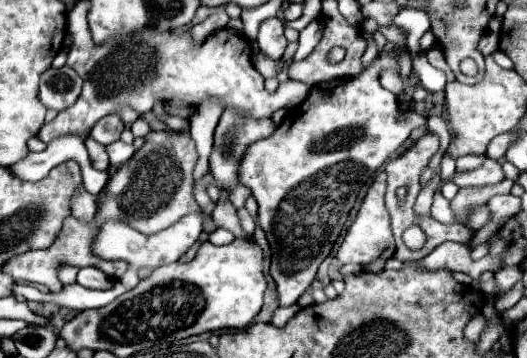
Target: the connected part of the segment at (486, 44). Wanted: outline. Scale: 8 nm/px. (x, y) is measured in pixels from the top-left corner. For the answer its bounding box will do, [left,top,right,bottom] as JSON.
[478,31,499,55]

